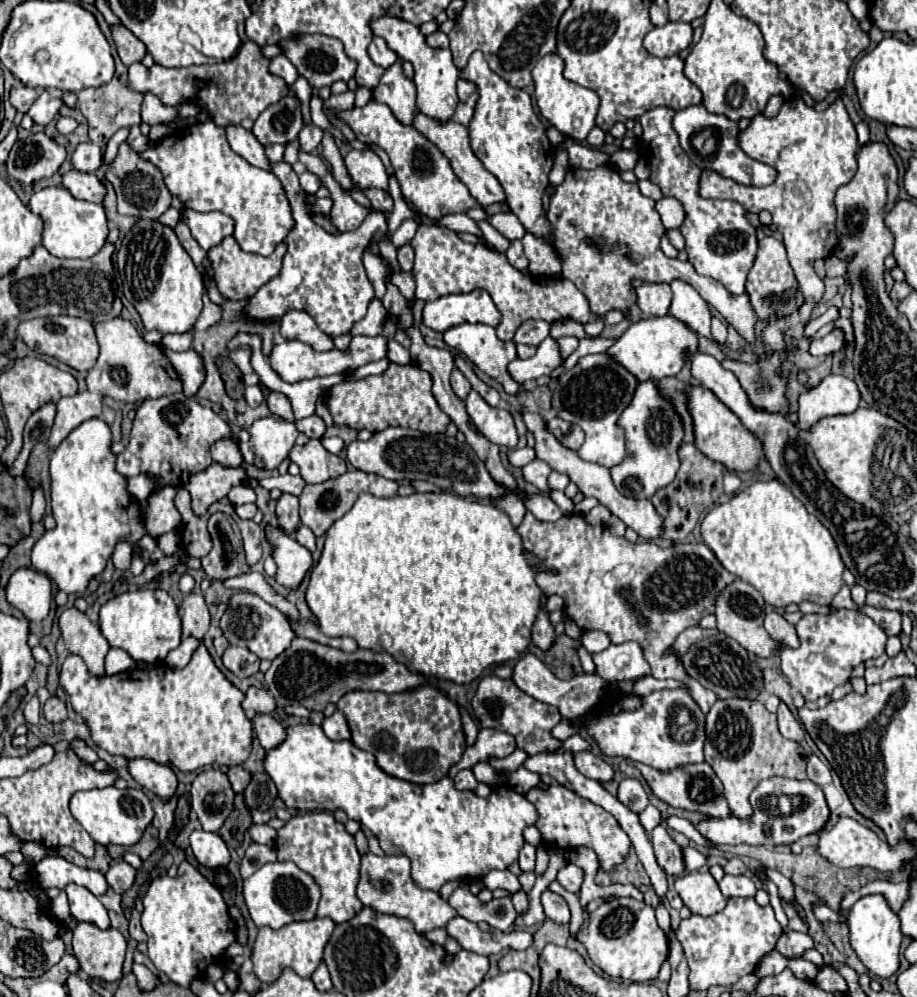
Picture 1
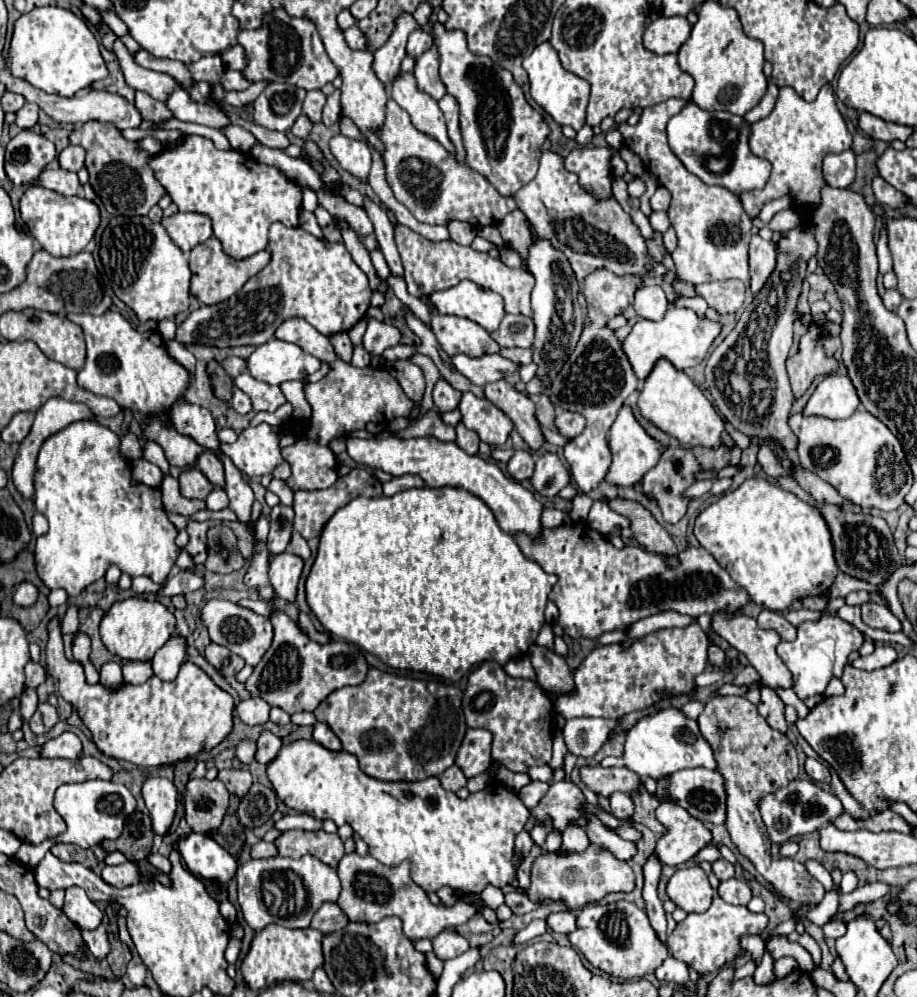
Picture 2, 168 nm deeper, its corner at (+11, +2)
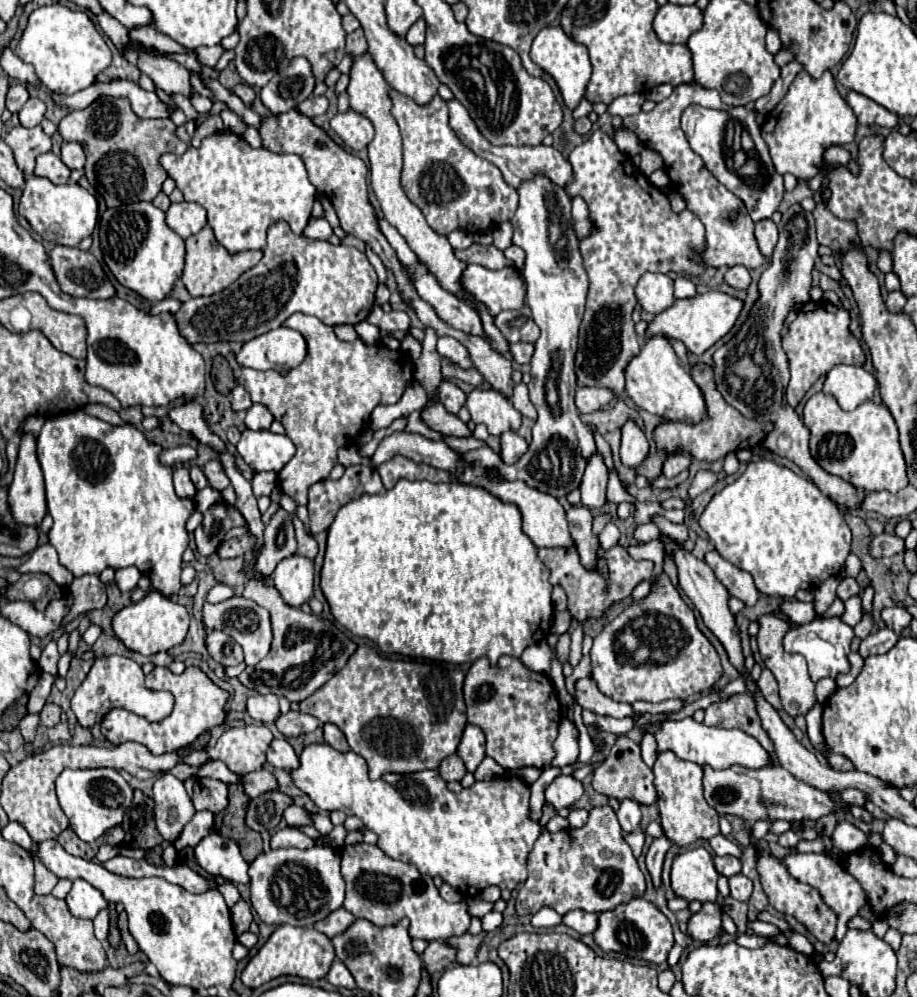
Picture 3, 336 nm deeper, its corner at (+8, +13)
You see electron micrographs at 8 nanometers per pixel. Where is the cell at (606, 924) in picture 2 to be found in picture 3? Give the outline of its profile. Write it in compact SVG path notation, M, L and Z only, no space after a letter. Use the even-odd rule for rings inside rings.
M638 898L638 900L630 900L630 904L620 904L618 908L610 910L610 912L600 912L598 914L598 932L592 934L594 942L608 954L608 952L616 952L616 954L626 954L630 958L638 958L638 960L646 960L646 962L666 962L668 952L674 944L674 936L672 936L672 924L670 920L648 900Z

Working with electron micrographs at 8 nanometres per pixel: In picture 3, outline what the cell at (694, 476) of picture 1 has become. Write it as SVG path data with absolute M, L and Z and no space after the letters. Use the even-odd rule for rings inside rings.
M676 452L676 454L670 454L666 460L664 460L664 466L662 466L662 474L666 478L674 478L678 476L682 470L686 470L690 466L690 458Z

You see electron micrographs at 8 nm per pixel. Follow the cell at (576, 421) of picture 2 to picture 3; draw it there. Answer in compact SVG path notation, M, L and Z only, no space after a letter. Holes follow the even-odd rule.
M578 388L576 392L576 408L580 414L590 414L608 404L614 394L606 388Z

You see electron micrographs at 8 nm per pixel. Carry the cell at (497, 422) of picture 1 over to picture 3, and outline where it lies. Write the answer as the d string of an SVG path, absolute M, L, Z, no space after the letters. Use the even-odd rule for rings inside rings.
M474 388L468 394L466 408L470 410L472 422L484 424L490 434L500 436L508 430L512 430L512 414L514 414L514 430L520 428L522 416L520 412L508 402L506 396L502 396L496 390L480 390Z

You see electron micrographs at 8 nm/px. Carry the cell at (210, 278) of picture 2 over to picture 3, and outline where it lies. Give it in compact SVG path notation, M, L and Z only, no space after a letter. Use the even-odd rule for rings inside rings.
M204 226L198 234L186 238L186 266L182 272L182 282L188 288L192 296L212 296L224 288L228 288L232 282L236 282L246 270L256 266L262 260L262 250L246 250L230 254L226 248L222 248L210 226Z

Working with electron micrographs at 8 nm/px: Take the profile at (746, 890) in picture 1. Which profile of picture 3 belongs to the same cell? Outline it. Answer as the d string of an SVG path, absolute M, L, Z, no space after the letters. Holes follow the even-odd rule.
M736 874L732 876L730 880L730 896L736 898L736 900L748 900L750 894L752 894L752 880L746 878L744 874Z

